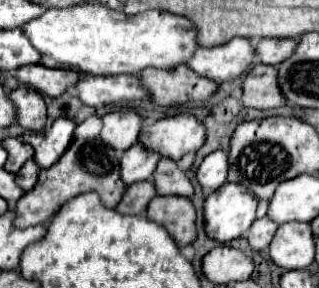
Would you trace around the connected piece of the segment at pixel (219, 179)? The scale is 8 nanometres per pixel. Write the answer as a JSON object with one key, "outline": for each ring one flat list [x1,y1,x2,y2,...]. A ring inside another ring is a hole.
{"outline":[[214,151,208,157,204,157,202,165,196,171,196,179,204,189,218,189,226,183,228,175,228,153,226,151]]}

